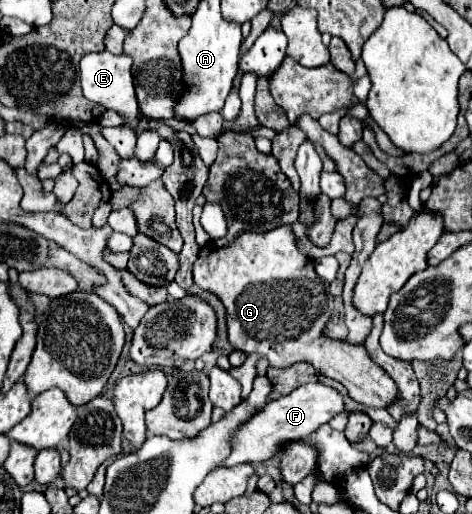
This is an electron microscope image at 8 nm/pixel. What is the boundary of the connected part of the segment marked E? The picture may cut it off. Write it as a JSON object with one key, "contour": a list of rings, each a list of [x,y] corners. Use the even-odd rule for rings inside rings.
{"contour":[[[107,51],[87,53],[79,63],[79,73],[81,73],[83,95],[93,103],[103,105],[105,109],[117,111],[123,117],[125,125],[129,129],[135,129],[141,123],[141,113],[139,113],[139,103],[135,97],[135,89],[133,89],[131,65],[133,65],[133,61],[127,55],[113,55]]]}

